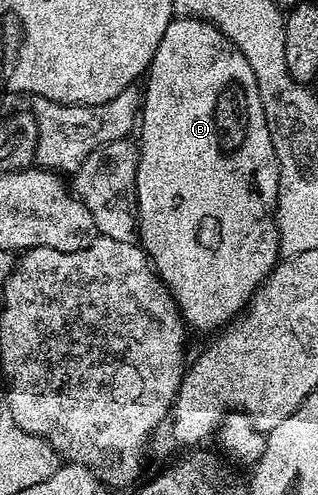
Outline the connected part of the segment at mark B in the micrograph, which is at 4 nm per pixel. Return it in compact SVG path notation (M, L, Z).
M189 16L175 17L168 24L160 44L156 48L150 69L145 75L144 97L141 99L140 130L142 142L137 143L138 171L136 172L136 192L138 193L138 232L137 241L150 258L150 263L158 272L162 283L170 289L178 309L182 312L182 321L191 331L214 330L218 332L234 321L250 303L250 298L262 282L273 272L280 261L278 249L278 161L272 148L272 136L260 104L260 92L256 88L256 76L252 76L252 64L235 50L234 45L226 39L216 26L204 18Z

